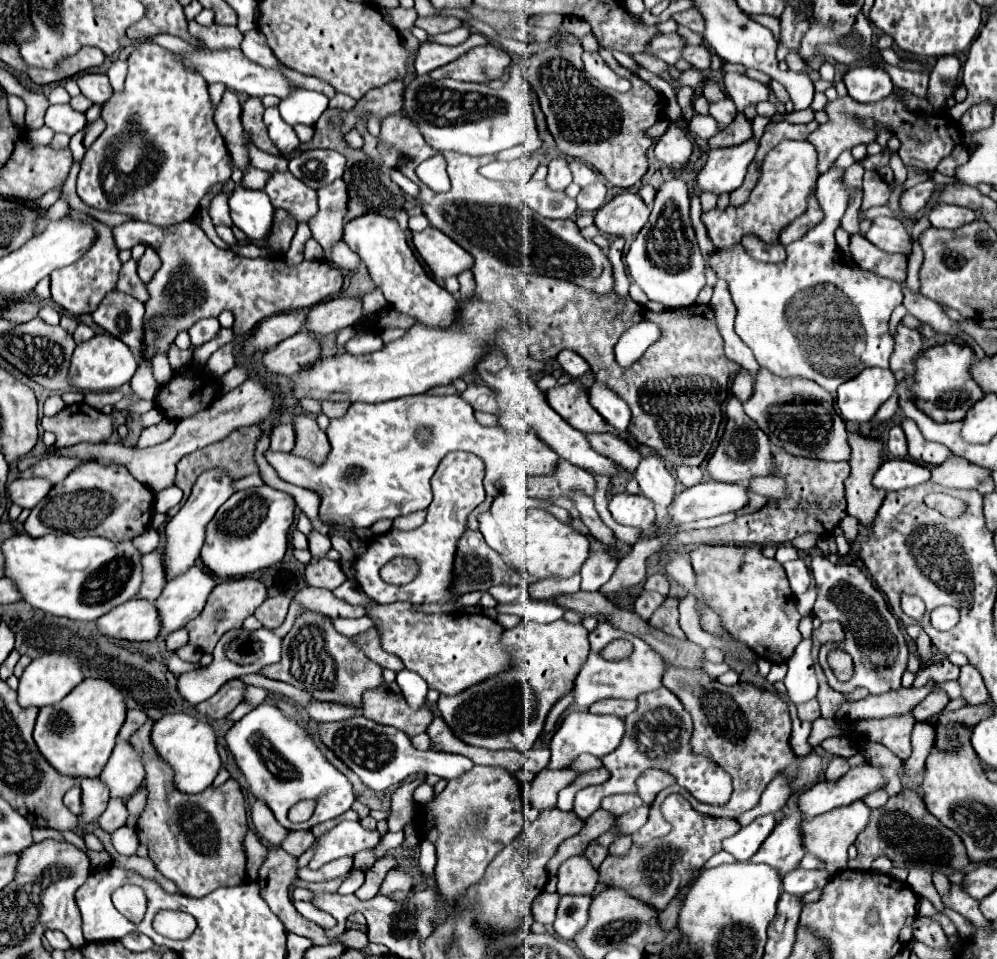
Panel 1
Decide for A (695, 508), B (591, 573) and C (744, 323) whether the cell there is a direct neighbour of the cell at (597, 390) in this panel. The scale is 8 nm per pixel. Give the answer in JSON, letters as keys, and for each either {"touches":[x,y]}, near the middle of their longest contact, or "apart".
{"A":"apart","B":"apart","C":"apart"}

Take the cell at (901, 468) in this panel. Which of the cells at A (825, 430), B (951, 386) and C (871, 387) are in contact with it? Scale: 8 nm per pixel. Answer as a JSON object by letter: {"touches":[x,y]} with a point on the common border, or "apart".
{"A":"apart","B":"apart","C":"apart"}

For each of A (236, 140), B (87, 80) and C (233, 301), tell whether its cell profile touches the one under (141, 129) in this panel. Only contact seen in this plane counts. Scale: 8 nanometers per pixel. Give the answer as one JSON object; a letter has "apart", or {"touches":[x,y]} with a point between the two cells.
{"A":{"touches":[222,136]},"B":{"touches":[108,99]},"C":{"touches":[161,226]}}

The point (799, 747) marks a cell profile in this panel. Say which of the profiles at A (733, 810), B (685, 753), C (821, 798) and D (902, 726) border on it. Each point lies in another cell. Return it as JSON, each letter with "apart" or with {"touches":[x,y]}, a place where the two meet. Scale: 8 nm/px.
{"A":{"touches":[790,734]},"B":"apart","C":"apart","D":"apart"}

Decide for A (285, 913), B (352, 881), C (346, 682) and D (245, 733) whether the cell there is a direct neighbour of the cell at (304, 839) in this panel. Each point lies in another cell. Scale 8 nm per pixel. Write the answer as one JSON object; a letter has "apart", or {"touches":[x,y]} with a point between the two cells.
{"A":{"touches":[288,852]},"B":"apart","C":"apart","D":{"touches":[299,829]}}

